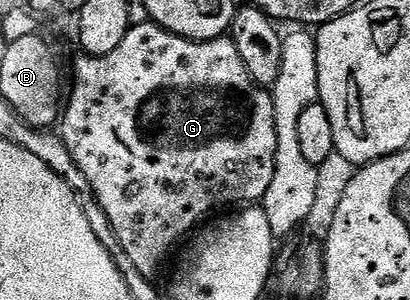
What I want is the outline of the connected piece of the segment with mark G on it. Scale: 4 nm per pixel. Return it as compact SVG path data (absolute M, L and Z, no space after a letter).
M154 22L132 25L128 34L123 38L123 42L119 42L119 46L115 50L111 50L111 54L102 56L81 54L81 57L74 62L73 89L70 92L68 89L67 92L67 107L59 120L59 135L61 141L67 146L67 150L71 150L71 158L75 158L75 166L79 166L79 170L83 170L83 178L87 178L89 191L95 194L97 204L103 210L103 214L107 214L107 218L111 222L111 230L115 230L115 238L119 242L123 254L127 254L131 266L135 266L135 270L139 270L139 274L150 278L157 278L161 267L165 264L165 259L172 254L173 247L185 235L188 237L198 225L212 217L209 215L212 214L213 208L225 208L228 204L256 205L258 202L264 201L267 186L271 186L271 178L275 178L275 106L273 98L266 89L253 81L247 66L243 66L243 58L239 58L239 50L235 50L232 39L188 40L168 32Z

